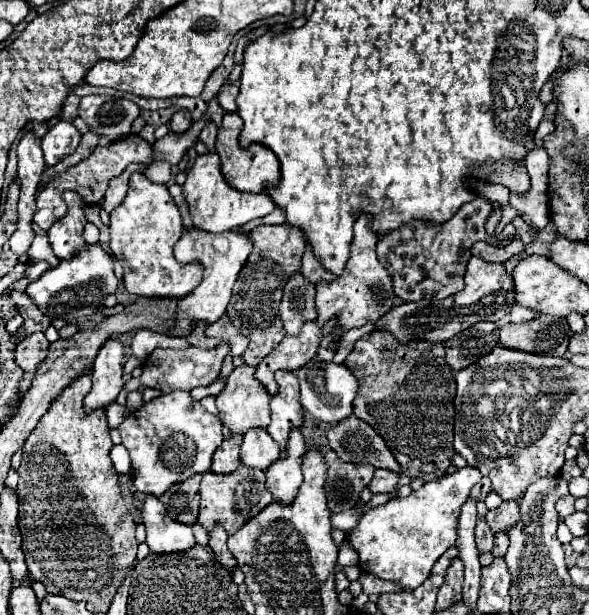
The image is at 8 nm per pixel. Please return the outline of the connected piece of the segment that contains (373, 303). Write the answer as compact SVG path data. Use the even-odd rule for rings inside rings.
M361 214L355 222L355 236L351 242L351 256L345 264L345 270L341 276L337 276L333 282L319 282L317 284L317 324L323 326L329 318L339 320L339 328L335 330L337 338L341 338L349 328L363 326L367 320L379 320L383 314L387 314L393 306L393 286L387 270L379 264L377 254L375 254L375 244L377 244L377 234L373 234L371 226L373 218L369 214Z

